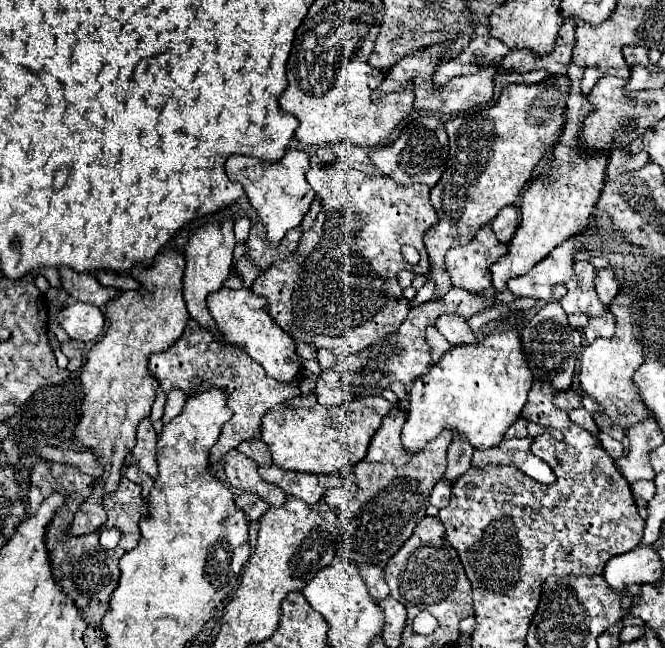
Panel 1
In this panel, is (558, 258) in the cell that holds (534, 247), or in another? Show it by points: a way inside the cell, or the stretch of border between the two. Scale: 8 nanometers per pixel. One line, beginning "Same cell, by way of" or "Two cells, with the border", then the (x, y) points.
Two cells, with the border (516, 297), (507, 289), (506, 284), (512, 278), (523, 276), (530, 272), (556, 246), (563, 244), (566, 240), (580, 233)

